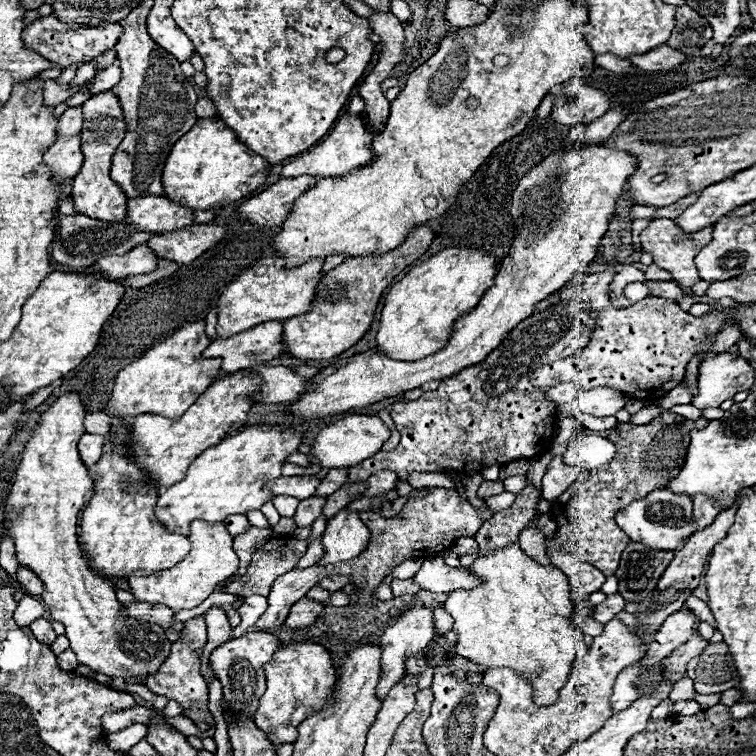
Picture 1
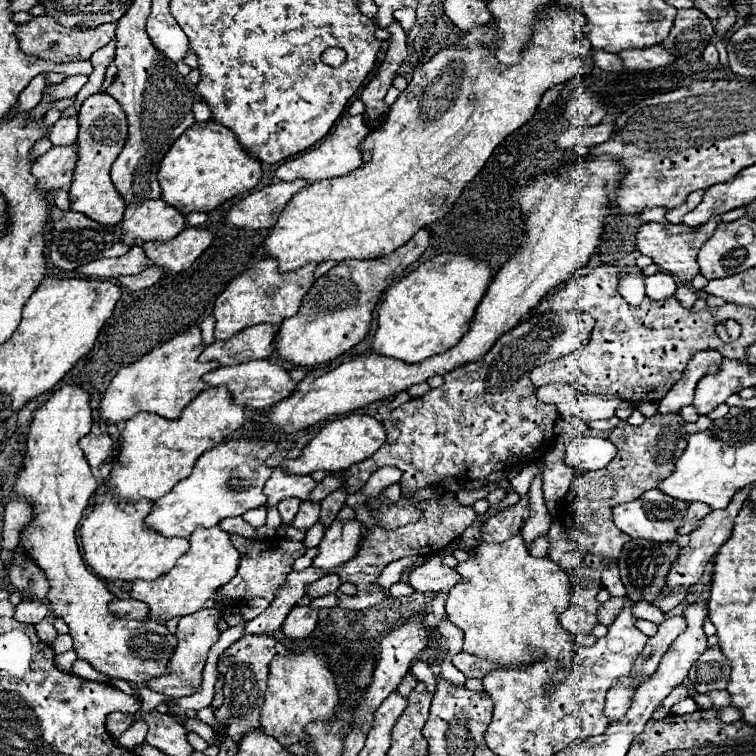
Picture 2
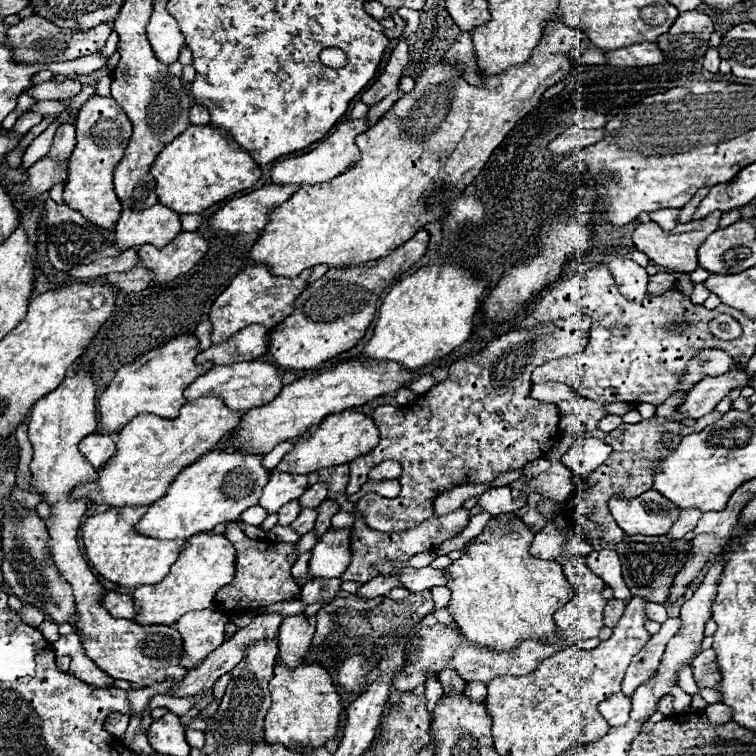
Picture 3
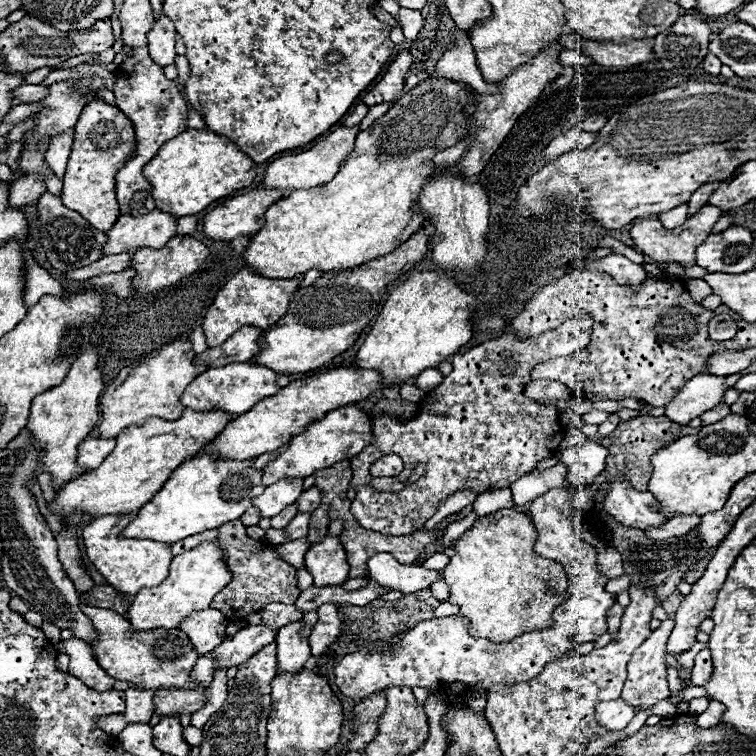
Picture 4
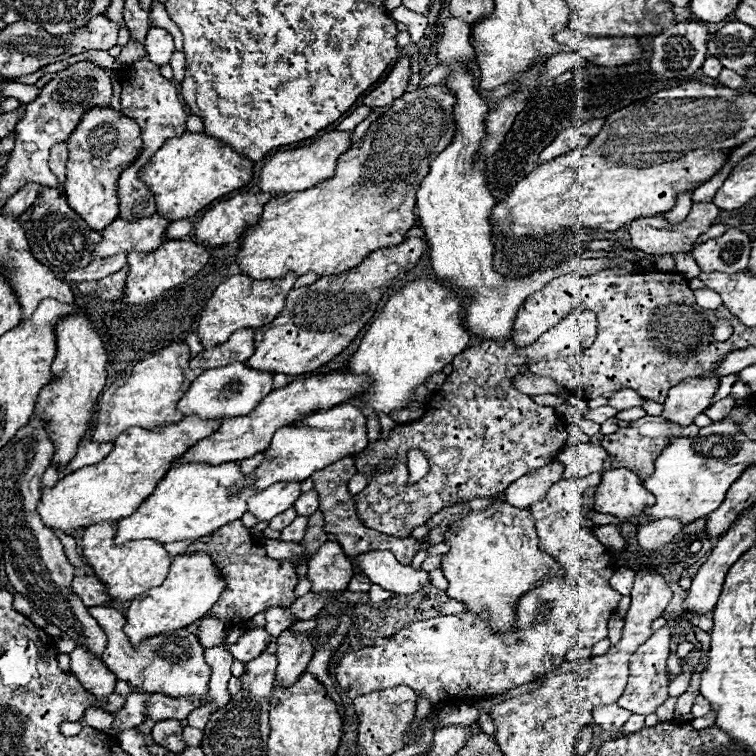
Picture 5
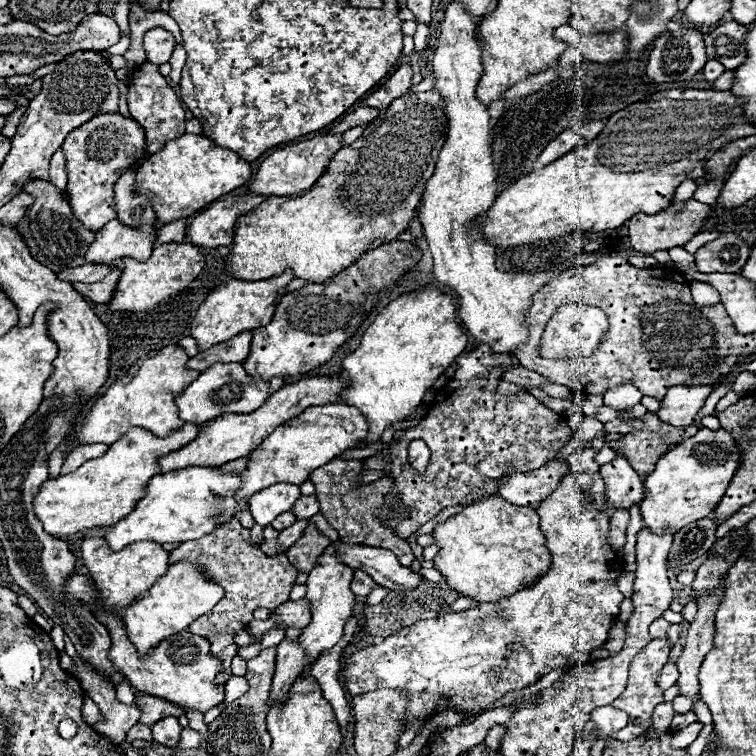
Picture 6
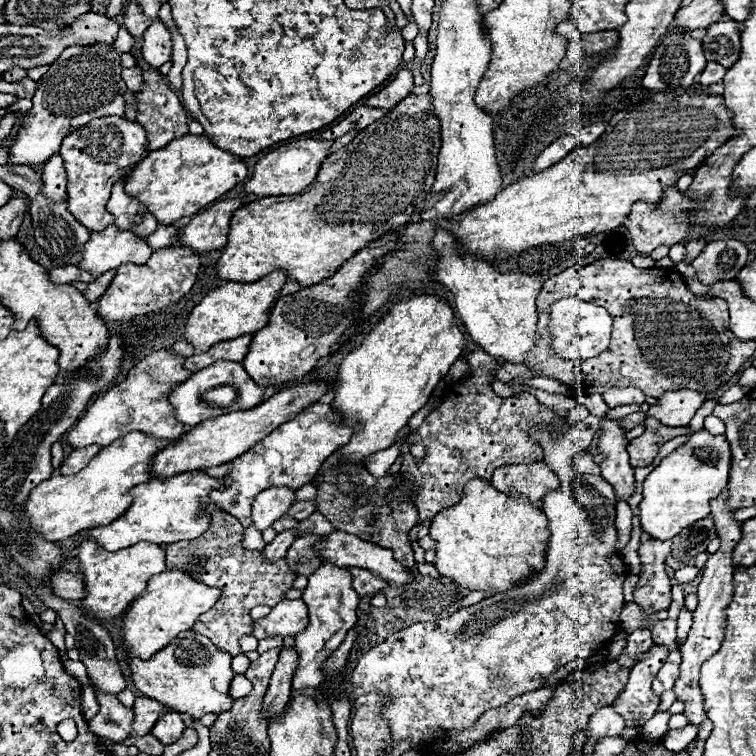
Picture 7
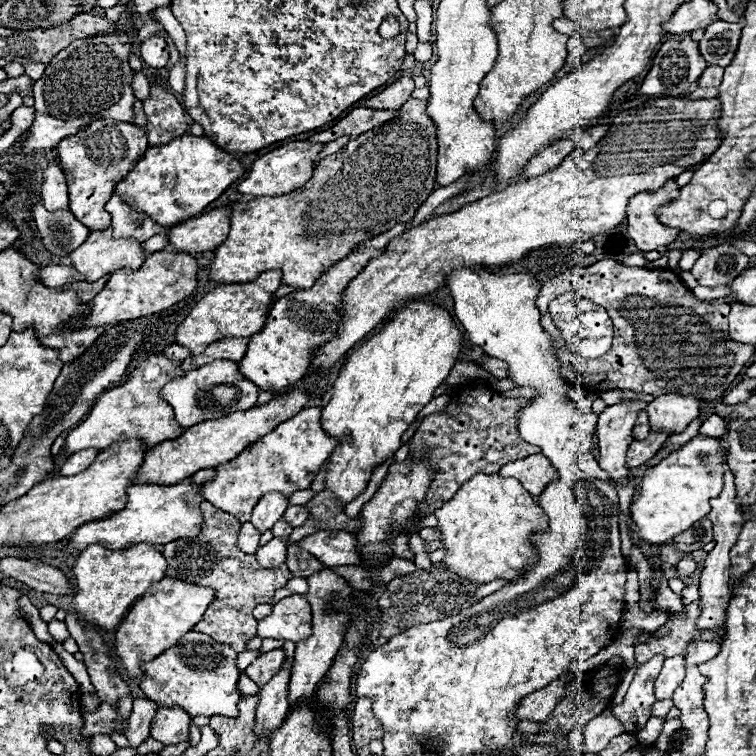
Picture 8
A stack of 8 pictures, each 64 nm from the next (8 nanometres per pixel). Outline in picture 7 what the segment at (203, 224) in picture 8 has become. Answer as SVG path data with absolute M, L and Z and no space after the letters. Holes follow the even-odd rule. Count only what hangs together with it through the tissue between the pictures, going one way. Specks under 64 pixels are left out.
M244 198L214 202L210 210L194 216L190 224L180 230L180 244L196 252L224 248L228 242L228 230L234 212L246 204L250 204L250 200Z

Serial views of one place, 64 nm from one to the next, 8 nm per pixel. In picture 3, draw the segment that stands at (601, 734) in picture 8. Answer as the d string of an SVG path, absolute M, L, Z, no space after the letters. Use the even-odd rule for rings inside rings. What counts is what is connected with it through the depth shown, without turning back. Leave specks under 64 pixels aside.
M616 692L612 696L608 696L608 700L604 700L598 706L600 714L606 718L606 722L610 726L622 726L628 722L628 714L630 714L630 698L622 692Z

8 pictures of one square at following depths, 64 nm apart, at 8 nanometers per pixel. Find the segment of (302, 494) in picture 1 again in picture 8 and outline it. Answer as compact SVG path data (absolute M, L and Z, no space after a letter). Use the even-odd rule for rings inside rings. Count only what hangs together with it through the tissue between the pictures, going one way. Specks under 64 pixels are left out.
M268 492L254 506L250 522L262 534L262 532L270 530L282 518L282 514L286 512L286 508L288 508L288 496L284 496L280 492Z

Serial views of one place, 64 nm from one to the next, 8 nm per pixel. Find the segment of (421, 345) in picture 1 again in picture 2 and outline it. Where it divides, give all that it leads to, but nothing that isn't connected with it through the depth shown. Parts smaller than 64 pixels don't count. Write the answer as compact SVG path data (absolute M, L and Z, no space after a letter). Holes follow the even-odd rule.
M444 252L420 264L388 288L386 300L378 310L378 330L372 342L372 352L408 364L418 364L420 360L446 352L466 332L490 282L490 266L466 254Z

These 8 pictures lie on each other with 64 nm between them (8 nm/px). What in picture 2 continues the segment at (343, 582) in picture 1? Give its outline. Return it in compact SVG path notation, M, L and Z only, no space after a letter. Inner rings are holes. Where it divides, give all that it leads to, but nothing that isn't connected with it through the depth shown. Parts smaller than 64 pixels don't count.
M330 574L330 576L324 576L324 578L320 578L318 582L310 584L308 594L314 596L314 598L326 596L326 594L330 594L330 592L336 592L341 584L342 581L338 578L338 574Z

